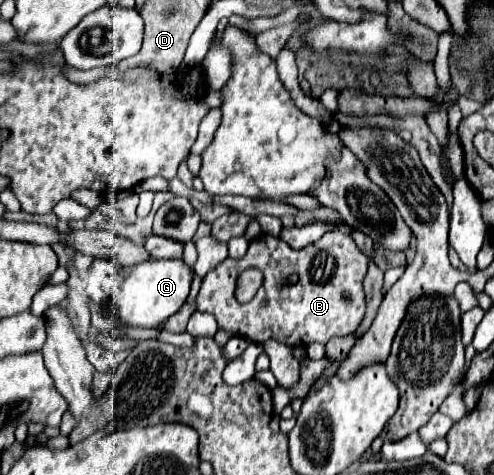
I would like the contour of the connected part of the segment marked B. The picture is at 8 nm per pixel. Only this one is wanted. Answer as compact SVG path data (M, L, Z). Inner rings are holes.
M327 232L317 242L313 242L307 248L301 248L301 250L289 248L281 238L261 234L249 242L249 250L241 260L227 258L221 264L217 264L203 278L203 284L201 284L201 290L197 296L197 304L199 304L201 312L209 312L217 318L219 328L229 330L229 332L243 336L257 344L263 344L271 338L277 342L283 342L287 346L307 346L311 342L327 344L333 336L349 336L359 328L359 324L365 316L363 278L367 274L367 268L369 268L369 258L357 248L353 238L349 238L343 232ZM247 268L259 268L265 278L263 278L263 286L255 294L255 298L247 304L239 304L235 300L233 292L235 292L237 276ZM291 274L295 274L299 278L299 282L293 286L285 286L285 278Z

